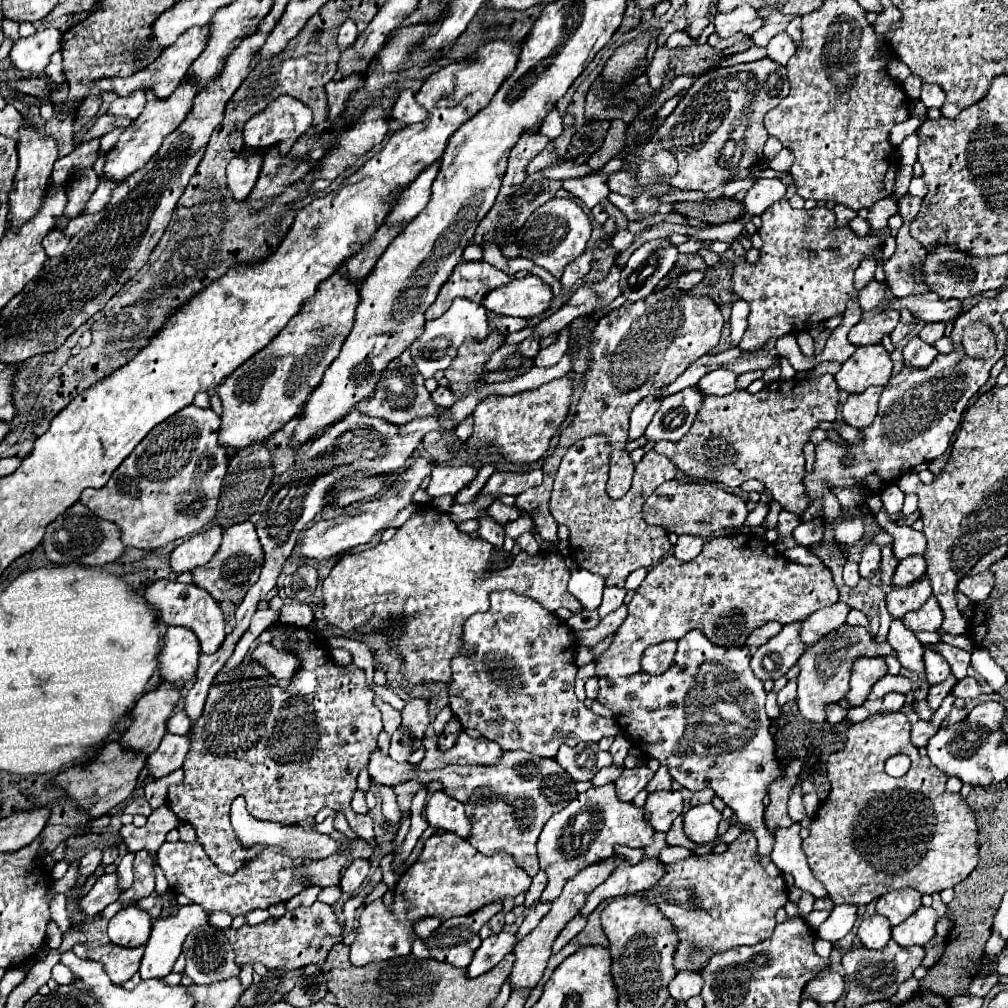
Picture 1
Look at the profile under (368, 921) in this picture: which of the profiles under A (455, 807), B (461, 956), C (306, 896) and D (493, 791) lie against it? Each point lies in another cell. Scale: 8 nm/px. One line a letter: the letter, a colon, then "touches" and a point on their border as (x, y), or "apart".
A: touches (457, 834)
B: touches (473, 912)
C: apart
D: touches (504, 852)

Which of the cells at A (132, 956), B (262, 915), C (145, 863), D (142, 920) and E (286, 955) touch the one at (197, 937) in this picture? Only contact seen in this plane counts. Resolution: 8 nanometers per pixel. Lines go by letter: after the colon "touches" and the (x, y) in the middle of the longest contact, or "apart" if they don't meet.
A: apart
B: apart
C: apart
D: apart
E: touches (232, 947)

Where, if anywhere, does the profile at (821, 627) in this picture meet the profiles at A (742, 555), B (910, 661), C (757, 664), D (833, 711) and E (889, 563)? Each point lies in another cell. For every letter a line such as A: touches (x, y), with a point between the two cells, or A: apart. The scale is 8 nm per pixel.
A: touches (818, 609)
B: apart
C: touches (799, 634)
D: apart
E: apart

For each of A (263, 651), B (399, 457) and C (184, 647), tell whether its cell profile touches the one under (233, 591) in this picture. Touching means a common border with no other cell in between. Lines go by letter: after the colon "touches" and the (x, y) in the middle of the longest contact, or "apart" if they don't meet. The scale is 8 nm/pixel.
A: apart
B: touches (263, 558)
C: apart

